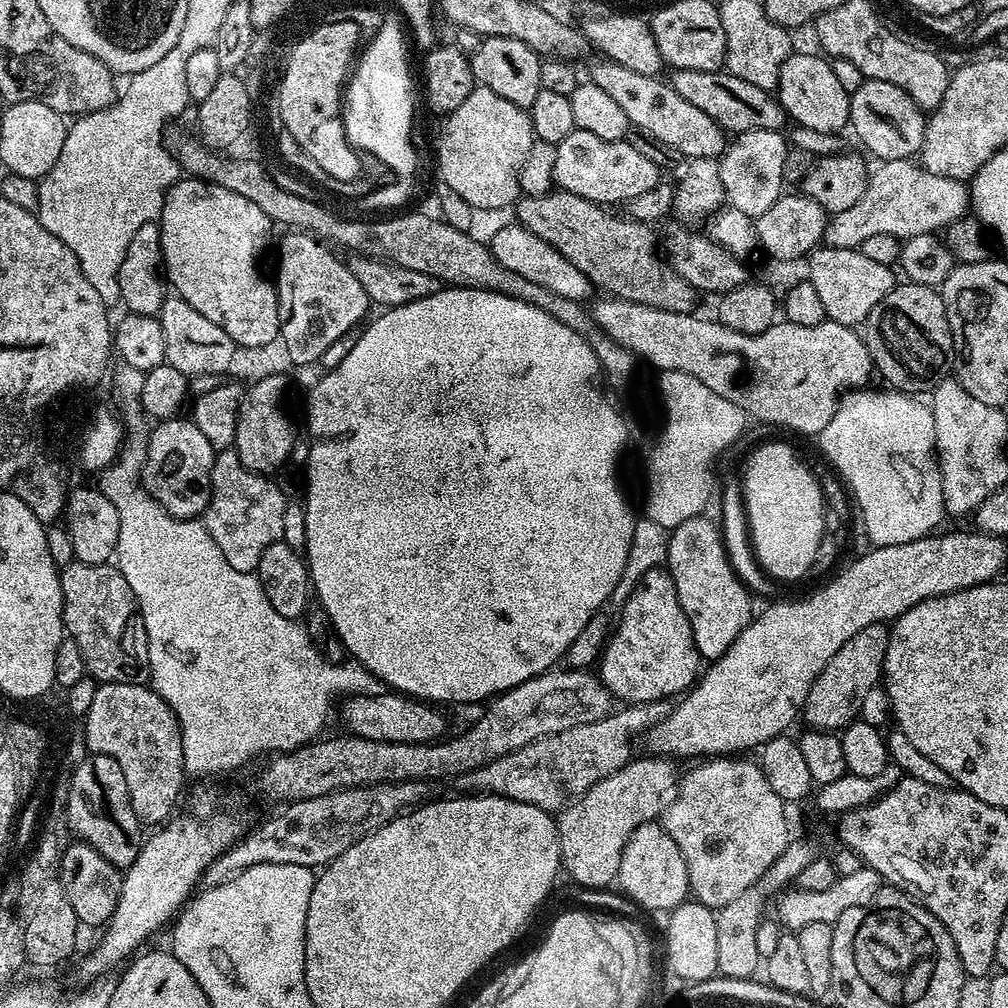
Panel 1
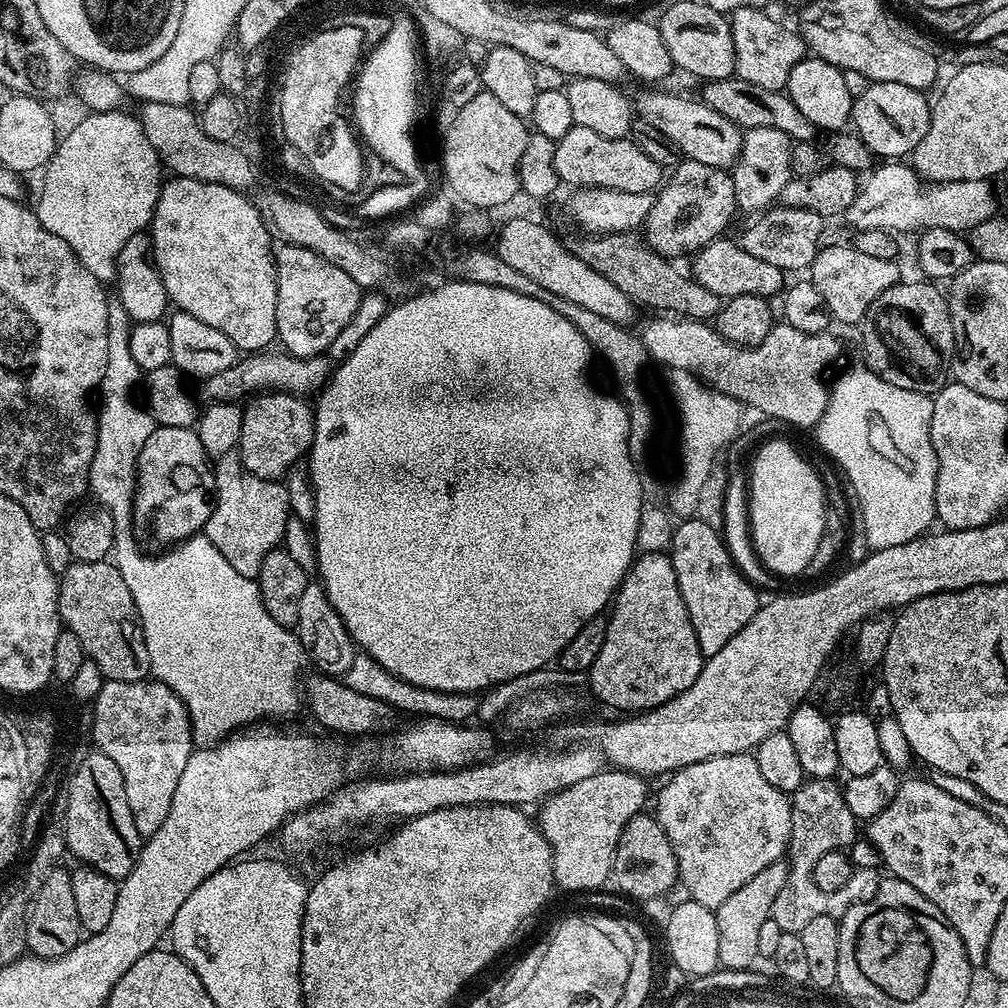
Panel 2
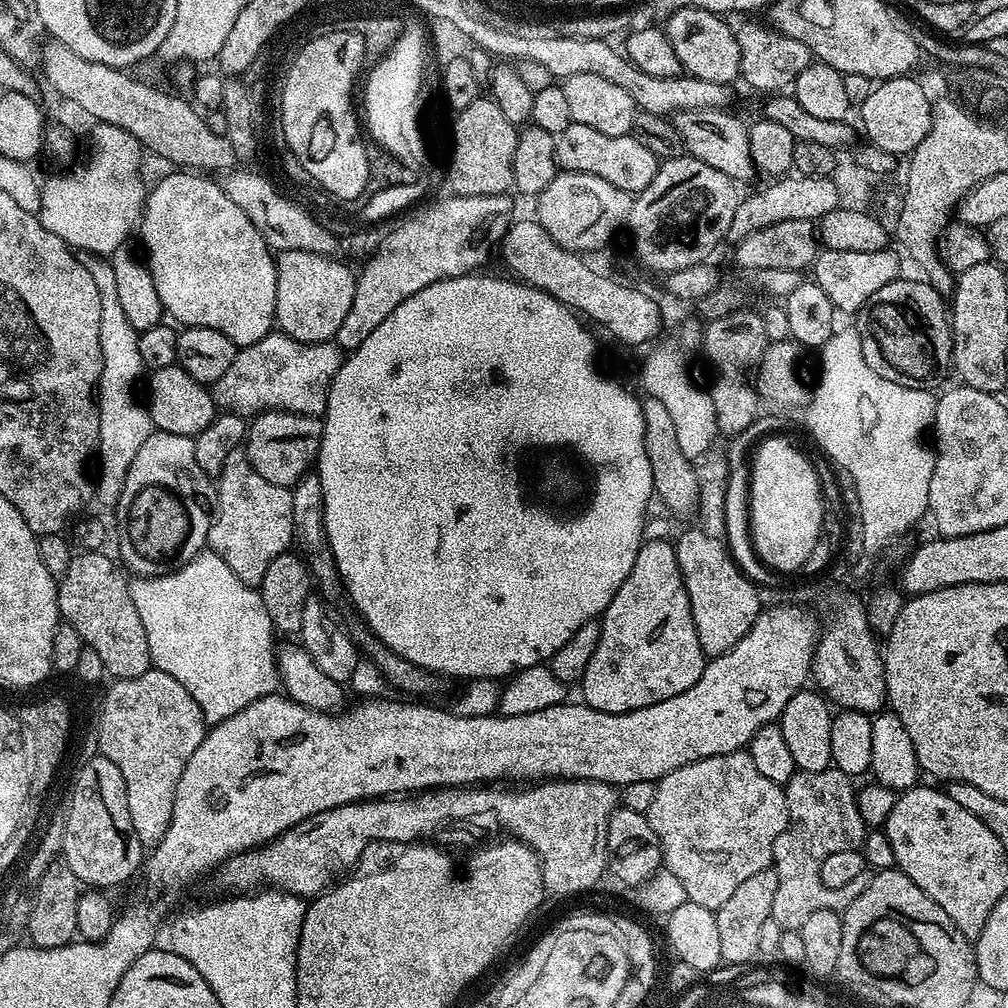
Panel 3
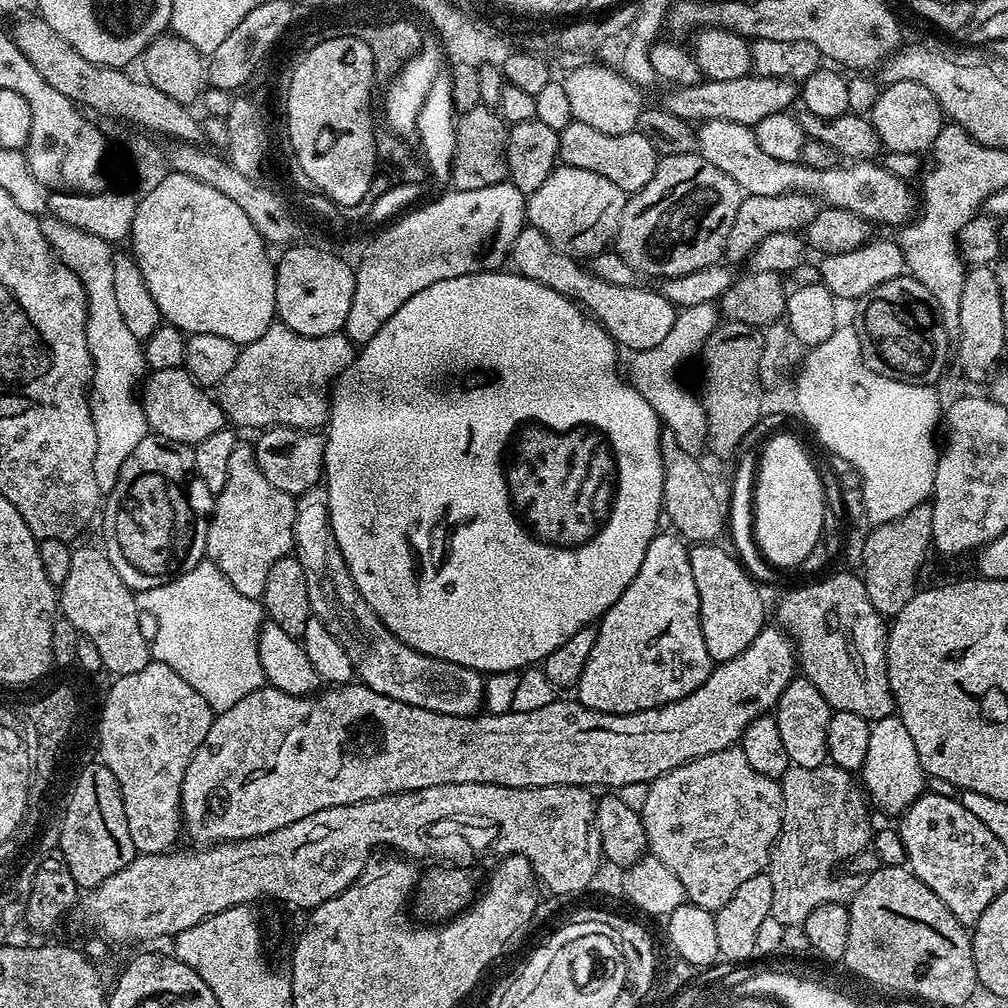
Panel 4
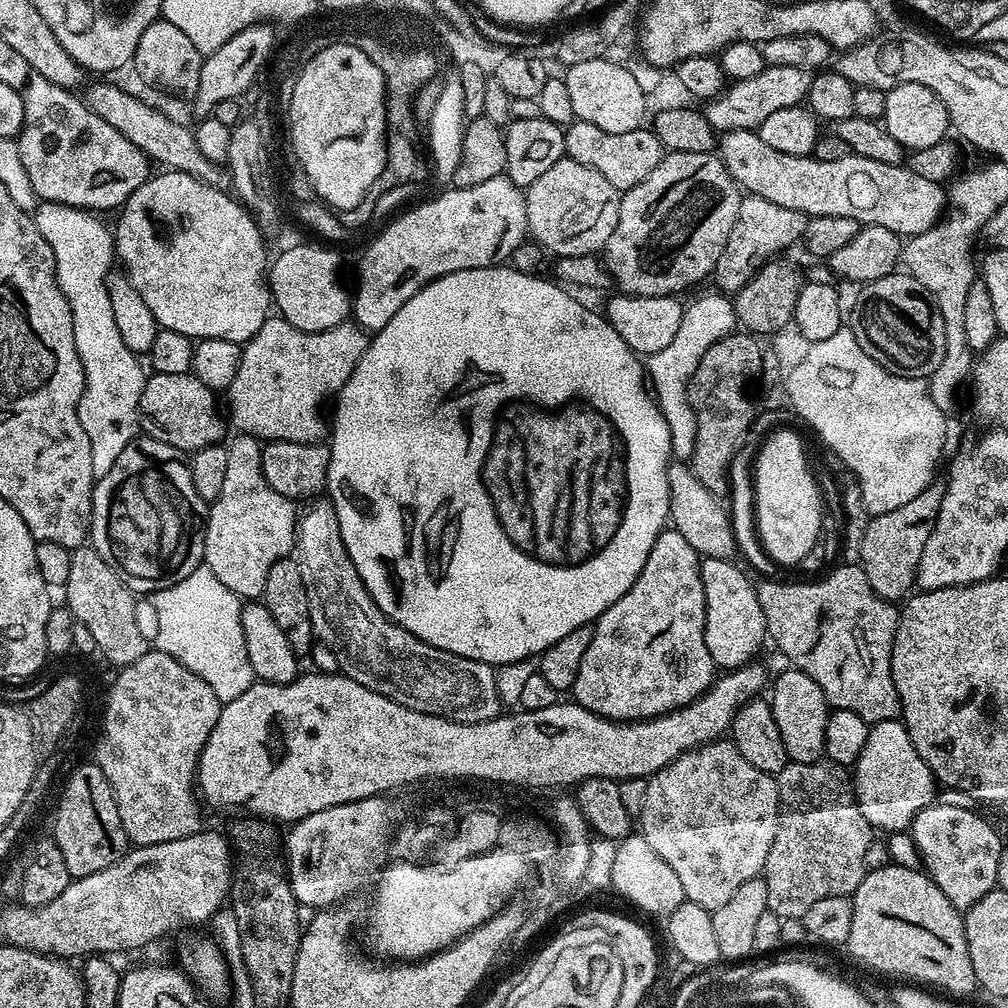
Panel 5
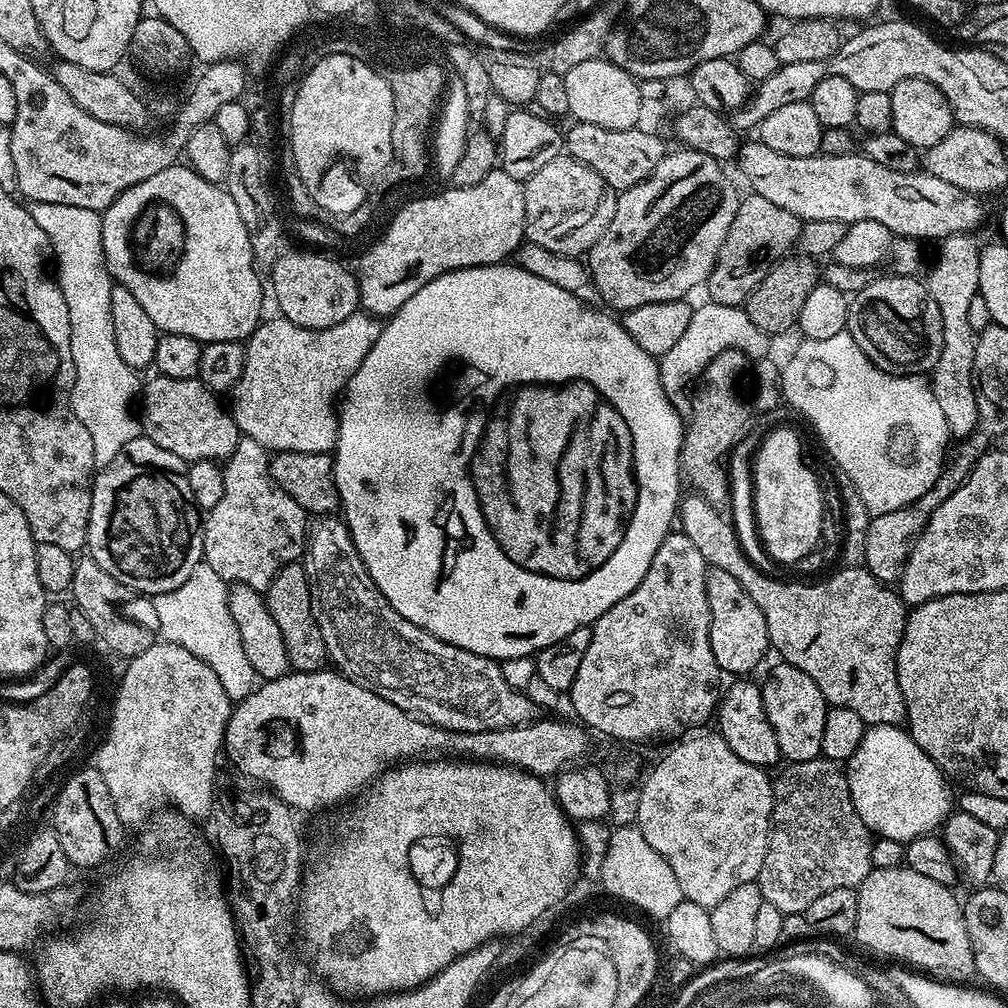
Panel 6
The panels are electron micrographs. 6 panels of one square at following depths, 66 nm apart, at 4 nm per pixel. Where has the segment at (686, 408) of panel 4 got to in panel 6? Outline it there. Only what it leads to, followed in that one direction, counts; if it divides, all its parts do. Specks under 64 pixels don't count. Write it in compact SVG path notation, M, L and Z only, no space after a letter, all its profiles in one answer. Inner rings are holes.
M704 302L701 308L693 307L690 322L682 333L682 338L675 343L674 350L666 350L666 354L659 357L660 381L664 392L670 398L675 397L675 392L687 393L700 372L706 370L706 366L715 356L722 354L722 350L737 348L749 358L759 358L769 351L768 343L768 333L758 330L758 326L750 322L750 316L743 307L722 306L711 302Z

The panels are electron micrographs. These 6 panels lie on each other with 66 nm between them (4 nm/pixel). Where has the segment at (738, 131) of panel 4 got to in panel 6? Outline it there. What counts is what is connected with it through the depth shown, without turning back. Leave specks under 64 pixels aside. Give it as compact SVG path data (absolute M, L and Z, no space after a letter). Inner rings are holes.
M758 138L741 143L738 153L738 165L744 171L748 184L753 193L770 202L774 206L782 206L782 210L790 210L800 221L833 220L849 225L859 220L873 220L882 222L886 230L890 230L893 237L907 238L917 242L933 240L939 242L947 236L972 234L976 227L984 220L984 208L977 193L967 192L958 186L950 186L950 182L942 182L942 178L934 178L930 173L917 170L915 172L899 172L898 170L886 170L886 166L878 166L870 157L863 154L853 154L834 158L817 154L810 157L788 157L778 150L770 150Z

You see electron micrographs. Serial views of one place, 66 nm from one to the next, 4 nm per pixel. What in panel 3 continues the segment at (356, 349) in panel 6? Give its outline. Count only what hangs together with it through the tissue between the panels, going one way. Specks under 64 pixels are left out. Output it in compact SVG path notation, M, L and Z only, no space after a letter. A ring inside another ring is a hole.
M273 330L266 334L266 338L245 344L237 351L234 362L230 362L230 370L211 385L212 401L217 409L245 418L255 418L261 412L297 412L303 416L319 417L328 407L328 387L345 359L345 353L335 342L307 344L290 338L285 332Z

